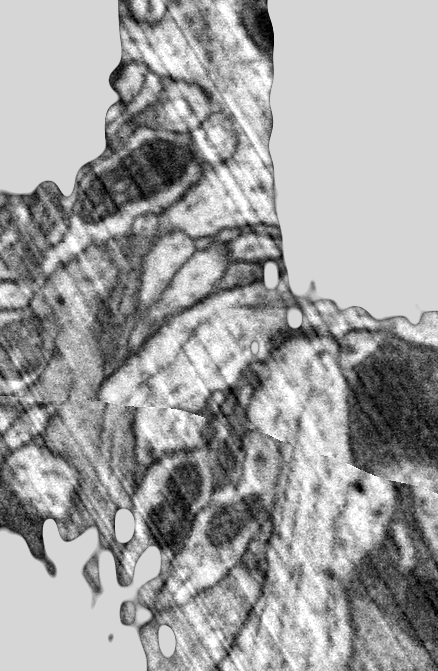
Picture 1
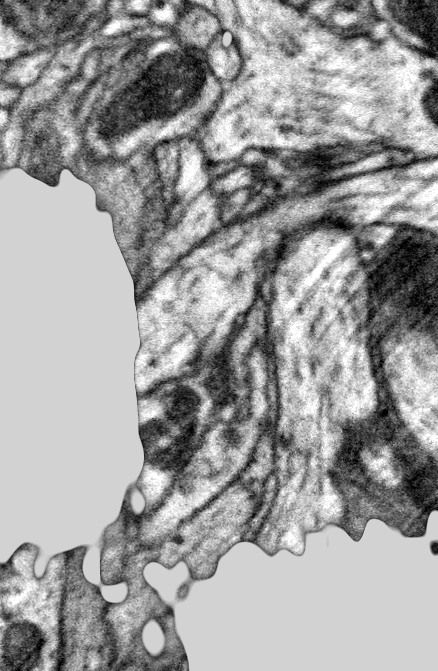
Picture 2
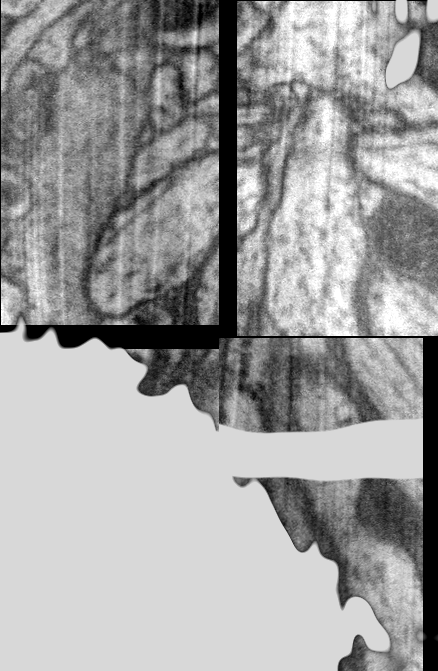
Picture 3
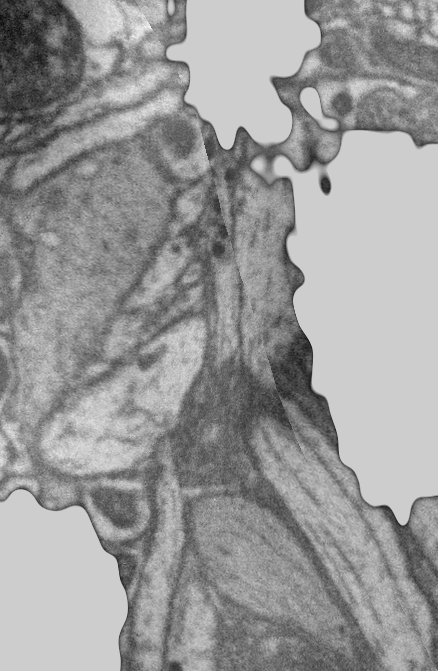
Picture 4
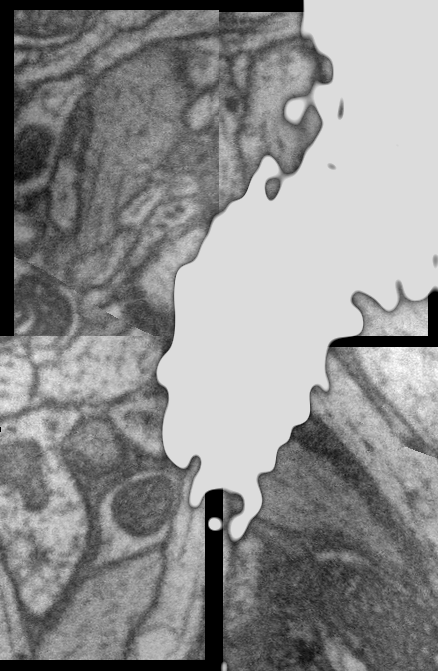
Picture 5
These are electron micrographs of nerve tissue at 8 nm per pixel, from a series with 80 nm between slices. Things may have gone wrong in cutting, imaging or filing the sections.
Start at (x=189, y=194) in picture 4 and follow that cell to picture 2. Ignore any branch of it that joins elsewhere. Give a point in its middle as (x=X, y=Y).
(x=195, y=172)

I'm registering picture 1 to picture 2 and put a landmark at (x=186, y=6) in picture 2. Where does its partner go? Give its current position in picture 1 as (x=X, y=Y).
(x=179, y=89)

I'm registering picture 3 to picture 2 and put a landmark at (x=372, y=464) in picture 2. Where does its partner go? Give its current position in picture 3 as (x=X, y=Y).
(x=320, y=421)

